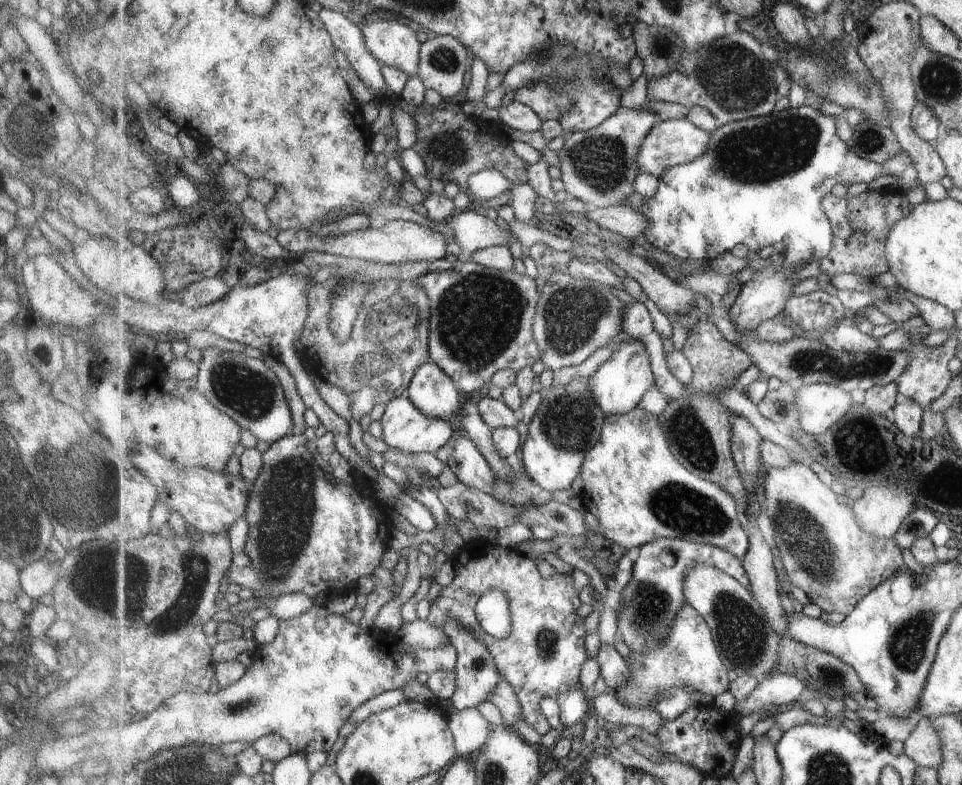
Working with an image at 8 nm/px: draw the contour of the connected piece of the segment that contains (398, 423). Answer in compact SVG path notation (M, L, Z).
M406 395L397 397L386 407L380 422L383 428L381 440L393 449L410 454L434 454L439 448L454 440L461 432L453 419L430 417L424 414Z

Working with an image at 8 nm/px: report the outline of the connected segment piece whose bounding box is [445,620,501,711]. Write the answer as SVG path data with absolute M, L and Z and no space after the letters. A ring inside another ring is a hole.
M449 620L445 624L446 634L451 638L452 646L458 651L458 662L455 668L457 674L457 690L450 700L457 711L477 708L481 704L489 704L489 698L497 684L501 682L499 668L495 664L495 658L485 648L481 640L477 640L467 628L463 628L457 620Z

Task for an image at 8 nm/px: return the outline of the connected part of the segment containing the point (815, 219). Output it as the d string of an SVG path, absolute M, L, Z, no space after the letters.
M801 106L800 108L788 108L781 112L775 112L768 116L754 117L745 121L731 122L719 128L719 131L712 136L710 146L707 153L701 156L701 159L685 165L676 165L670 167L662 173L659 178L659 188L651 198L644 198L643 205L640 210L645 217L648 218L649 227L646 229L645 238L651 246L672 255L673 257L687 260L699 259L706 262L711 262L719 256L730 253L735 246L739 244L745 245L747 248L758 252L767 246L779 246L779 244L789 244L789 242L797 242L797 244L809 244L813 246L811 260L808 263L822 259L824 260L833 249L834 241L836 240L833 226L831 225L828 215L823 209L824 199L831 195L835 184L851 185L854 183L871 183L874 179L880 178L882 175L901 175L909 166L914 167L911 156L904 150L903 154L899 154L896 158L885 163L875 163L874 161L866 161L863 157L858 156L848 142L841 140L839 136L839 124L835 117L825 116L820 110L810 108L809 106Z

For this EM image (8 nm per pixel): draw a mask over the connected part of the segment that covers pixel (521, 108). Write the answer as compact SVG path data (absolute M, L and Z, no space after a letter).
M514 98L501 104L498 109L498 119L501 124L520 132L541 131L542 119L525 104L517 102Z

